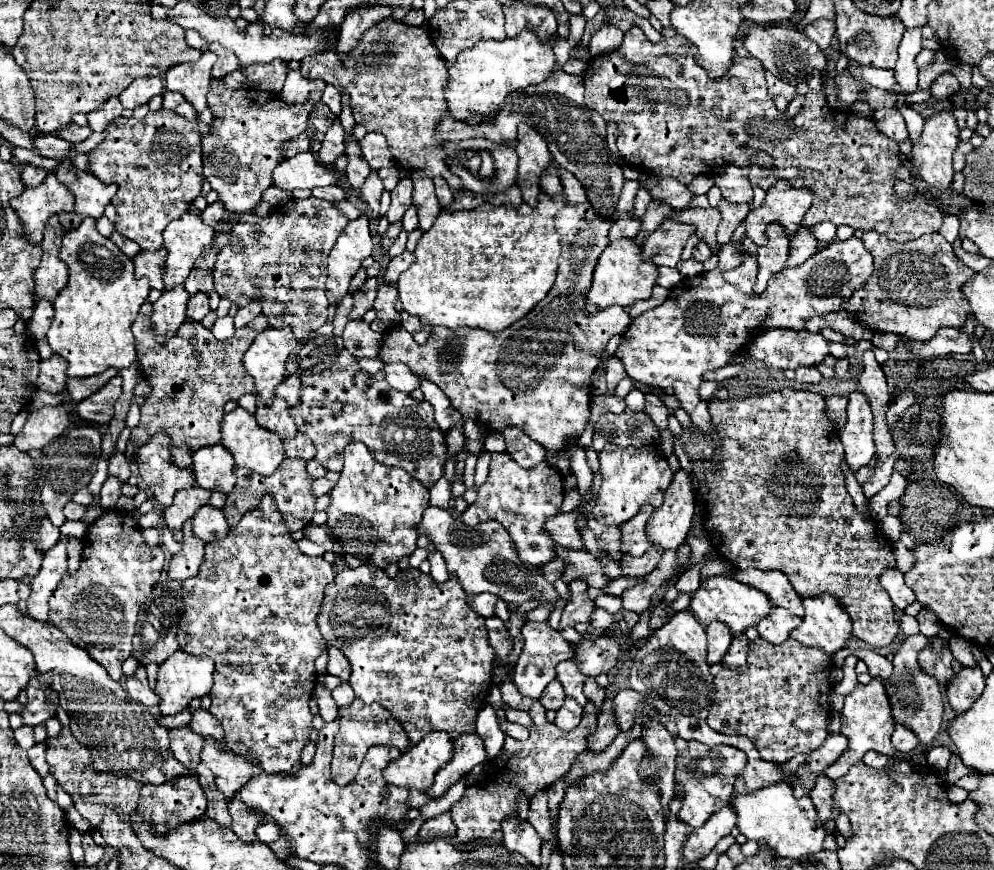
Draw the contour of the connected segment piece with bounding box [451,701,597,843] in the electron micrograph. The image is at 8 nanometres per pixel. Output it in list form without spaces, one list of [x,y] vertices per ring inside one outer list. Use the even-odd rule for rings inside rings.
[[[533,701],[531,709],[527,711],[533,719],[533,727],[529,729],[527,741],[515,741],[511,737],[505,737],[503,749],[497,755],[497,759],[485,761],[485,777],[479,785],[467,787],[461,801],[451,807],[453,823],[457,827],[457,843],[469,843],[473,839],[487,839],[493,843],[503,841],[501,821],[507,817],[517,815],[517,795],[523,793],[527,801],[541,789],[551,787],[575,761],[575,757],[585,751],[587,737],[593,735],[597,727],[597,713],[593,703],[589,701],[585,705],[585,713],[581,719],[581,725],[565,735],[561,735],[560,729],[555,723],[547,723],[545,711],[541,709],[539,701]]]

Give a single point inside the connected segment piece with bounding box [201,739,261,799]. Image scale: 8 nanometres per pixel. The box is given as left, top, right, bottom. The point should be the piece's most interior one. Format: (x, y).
(231, 772)

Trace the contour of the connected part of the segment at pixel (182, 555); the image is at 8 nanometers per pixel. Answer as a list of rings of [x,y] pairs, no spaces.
[[[185,521],[181,531],[183,531],[183,543],[181,543],[183,549],[171,557],[169,571],[167,571],[169,579],[175,579],[175,581],[185,581],[195,577],[199,573],[199,567],[205,555],[203,551],[205,545],[191,531],[191,521]]]

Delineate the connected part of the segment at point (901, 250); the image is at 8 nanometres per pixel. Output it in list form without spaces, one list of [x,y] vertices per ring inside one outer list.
[[[867,231],[861,241],[873,255],[875,271],[865,281],[865,287],[851,293],[849,301],[845,301],[845,311],[873,331],[897,333],[917,341],[929,341],[941,327],[963,327],[963,321],[969,317],[969,303],[961,287],[975,271],[955,257],[951,243],[943,235],[933,233],[917,241],[895,243],[877,231]]]

